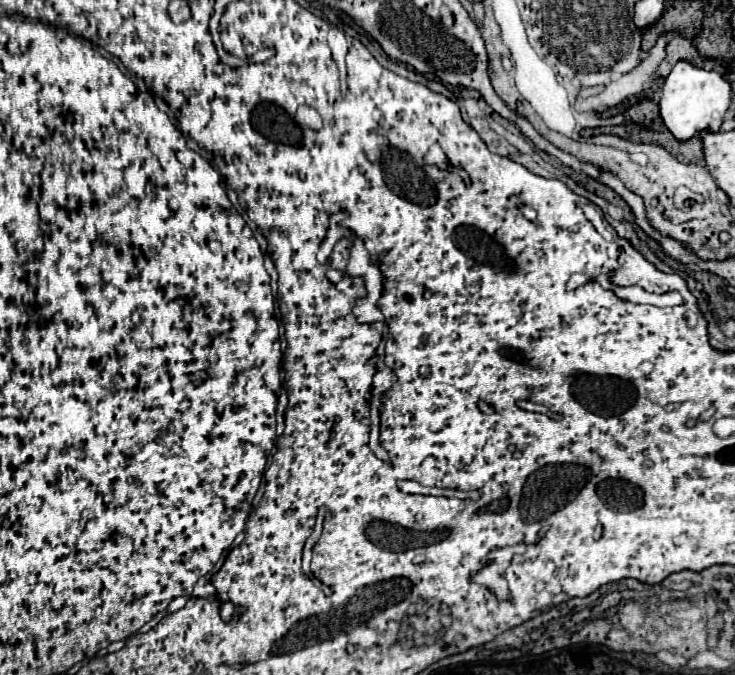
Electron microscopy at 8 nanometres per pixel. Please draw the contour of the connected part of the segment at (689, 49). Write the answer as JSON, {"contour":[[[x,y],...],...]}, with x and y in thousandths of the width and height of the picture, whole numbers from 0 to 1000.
{"contour":[[[920,52],[920,55],[914,55],[912,64],[906,67],[906,84],[903,84],[903,90],[895,96],[893,111],[895,111],[895,114],[909,114],[909,108],[912,108],[914,99],[917,99],[917,93],[922,93],[922,90],[928,90],[928,87],[933,87],[936,93],[944,93],[947,99],[961,99],[961,96],[963,96],[961,87],[955,87],[955,84],[950,81],[950,76],[941,70],[941,64],[939,64],[936,58]]]}

